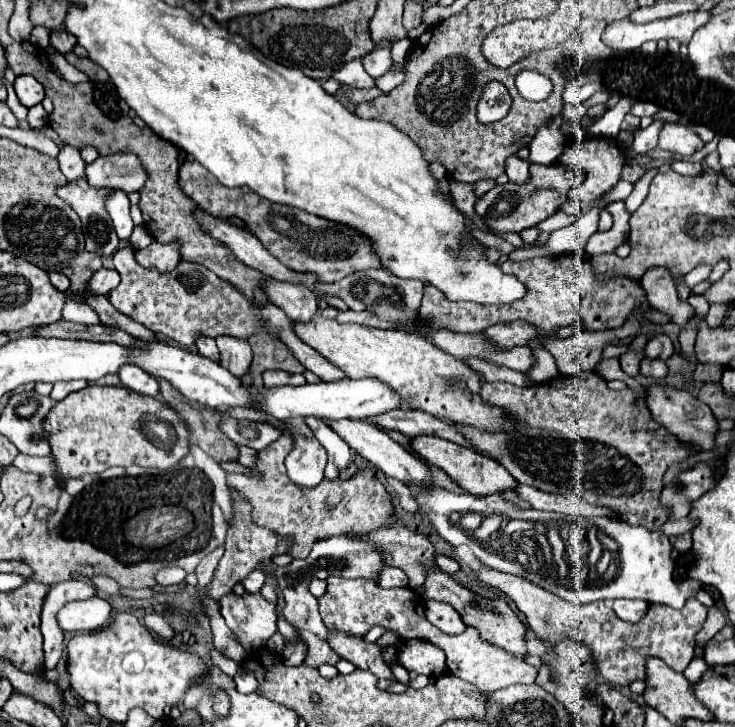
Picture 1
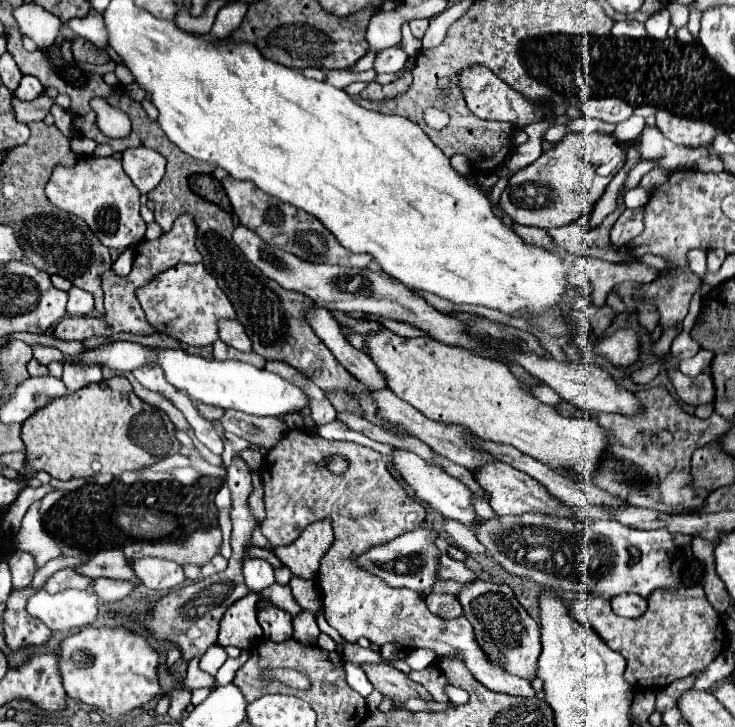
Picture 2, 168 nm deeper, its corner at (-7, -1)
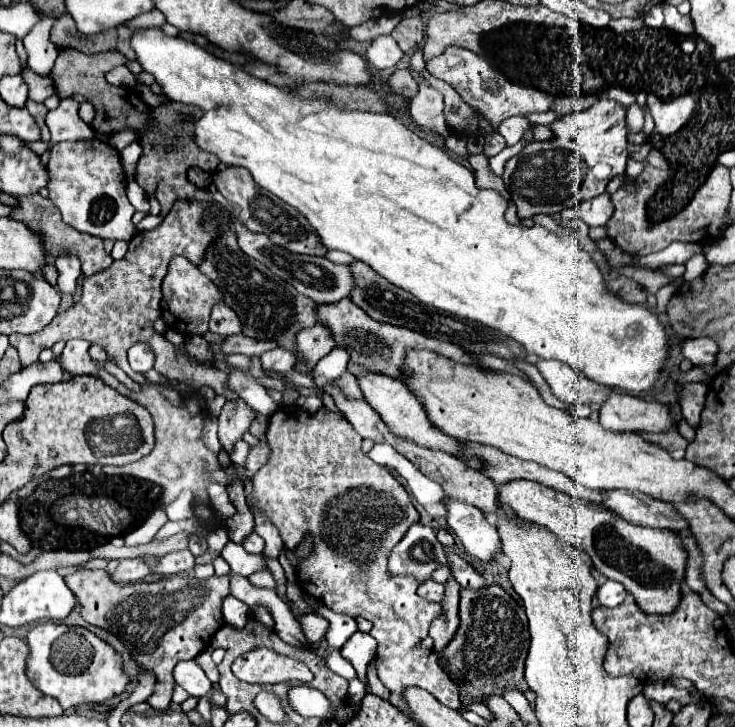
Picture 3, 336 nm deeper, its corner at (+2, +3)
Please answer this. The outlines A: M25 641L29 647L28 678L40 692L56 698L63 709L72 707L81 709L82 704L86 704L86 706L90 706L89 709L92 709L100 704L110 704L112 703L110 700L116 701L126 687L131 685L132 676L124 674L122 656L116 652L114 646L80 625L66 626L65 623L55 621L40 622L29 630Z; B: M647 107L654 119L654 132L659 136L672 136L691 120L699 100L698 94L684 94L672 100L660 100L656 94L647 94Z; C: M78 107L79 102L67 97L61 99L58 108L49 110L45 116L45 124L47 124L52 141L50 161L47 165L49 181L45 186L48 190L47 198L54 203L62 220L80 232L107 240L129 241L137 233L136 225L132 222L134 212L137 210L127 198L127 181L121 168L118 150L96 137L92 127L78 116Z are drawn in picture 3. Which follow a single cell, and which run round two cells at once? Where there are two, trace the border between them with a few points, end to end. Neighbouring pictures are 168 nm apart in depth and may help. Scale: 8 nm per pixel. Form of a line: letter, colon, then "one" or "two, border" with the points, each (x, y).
A: one
B: one
C: two, border (95, 137), (60, 141), (51, 147)

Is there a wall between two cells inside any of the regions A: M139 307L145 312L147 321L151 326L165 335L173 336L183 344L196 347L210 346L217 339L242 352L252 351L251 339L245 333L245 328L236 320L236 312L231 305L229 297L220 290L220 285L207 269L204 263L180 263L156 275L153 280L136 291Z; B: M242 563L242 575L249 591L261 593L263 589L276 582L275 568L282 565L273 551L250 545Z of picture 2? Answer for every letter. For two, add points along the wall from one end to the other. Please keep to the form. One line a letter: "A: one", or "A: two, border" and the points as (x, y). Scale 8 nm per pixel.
A: two, border (235, 319), (222, 318), (217, 323), (218, 338)
B: two, border (245, 557), (262, 557), (274, 569)

